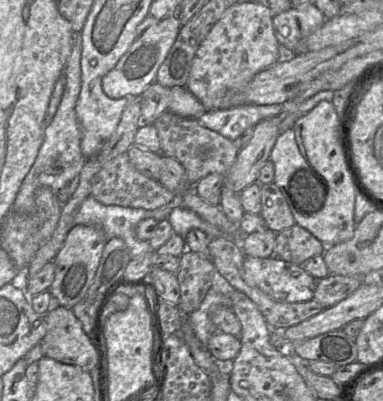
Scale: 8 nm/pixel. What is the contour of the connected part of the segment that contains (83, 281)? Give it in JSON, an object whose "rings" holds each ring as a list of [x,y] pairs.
{"rings":[[[80,224],[75,225],[69,231],[63,246],[53,259],[55,274],[49,292],[55,304],[72,309],[75,304],[84,298],[93,282],[107,241],[101,226]]]}

